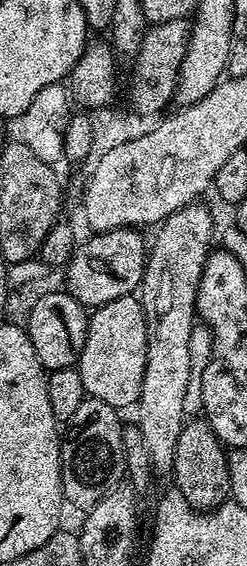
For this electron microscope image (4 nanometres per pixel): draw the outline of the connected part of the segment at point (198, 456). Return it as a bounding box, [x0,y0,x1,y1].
[170,419,231,511]

